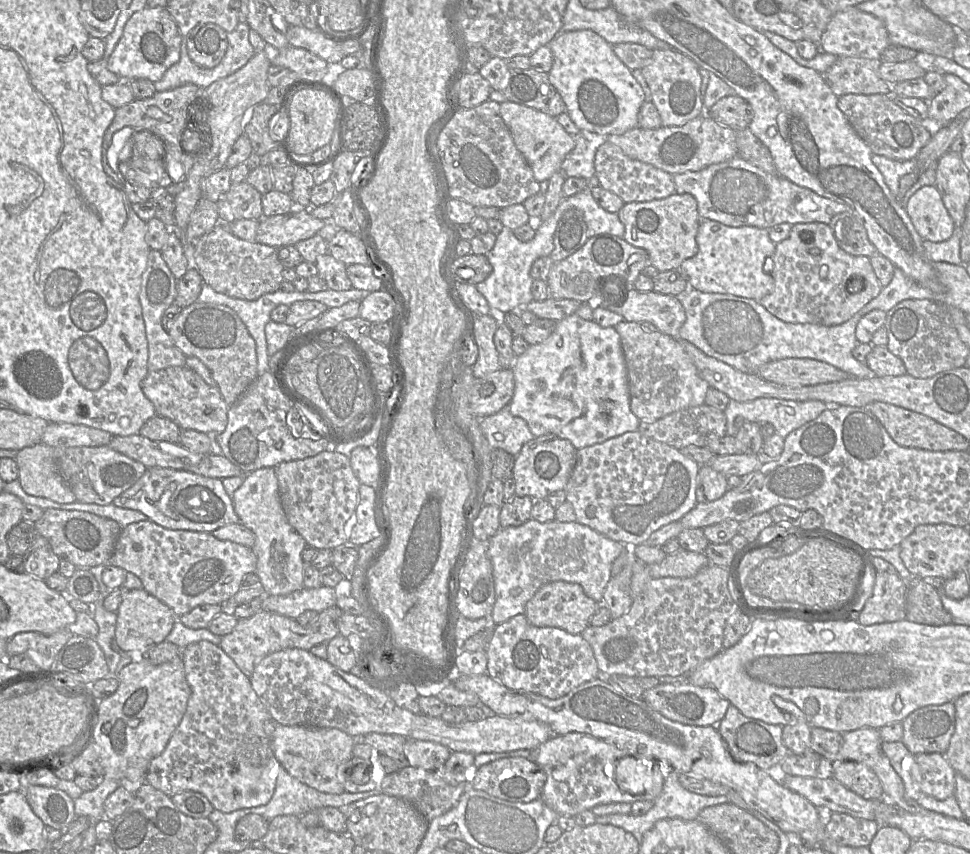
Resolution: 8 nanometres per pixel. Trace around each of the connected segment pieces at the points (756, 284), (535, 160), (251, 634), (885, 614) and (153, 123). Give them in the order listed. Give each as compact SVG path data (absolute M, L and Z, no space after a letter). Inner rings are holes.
M701 220L696 235L698 252L695 256L684 260L679 272L688 283L701 292L732 294L759 301L774 289L774 279L771 273L764 271L767 258L772 258L776 244L770 239L768 229L756 227L729 227L714 220Z
M508 100L500 104L500 115L517 149L531 167L536 181L548 181L555 172L561 169L564 159L574 149L574 136L567 133L554 117Z
M333 606L319 613L315 622L303 626L296 619L261 610L249 618L238 620L232 632L221 636L220 647L250 678L256 664L269 654L292 648L309 651L315 645L329 642L339 635L337 619L343 613L339 607Z
M878 572L872 595L859 613L858 622L873 625L906 619L907 581L898 573Z
M184 84L173 88L171 90L156 92L152 97L145 99L135 99L129 104L116 109L115 117L105 132L103 145L102 145L102 163L104 170L114 180L121 181L121 175L117 174L109 165L108 162L108 150L113 143L114 135L126 127L135 129L133 133L127 132L126 135L131 134L145 134L148 139L151 137L148 134L154 134L158 136L162 141L163 155L165 156L165 162L167 167L173 168L172 164L176 161L177 167L182 168L182 182L174 184L174 189L171 191L171 195L175 196L184 187L184 172L185 179L187 178L194 162L195 155L186 152L182 146L183 134L189 125L189 107L191 103L201 97L203 94L203 88L200 88L194 84ZM139 130L144 132L138 132Z

